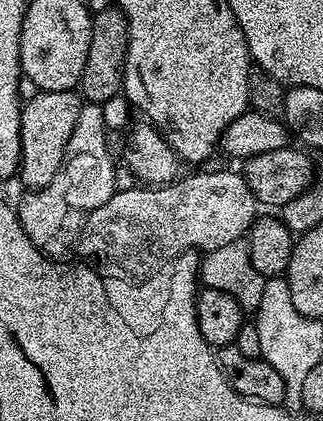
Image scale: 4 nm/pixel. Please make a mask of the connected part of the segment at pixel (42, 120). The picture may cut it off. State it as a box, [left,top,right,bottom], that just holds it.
[19,90,83,190]

